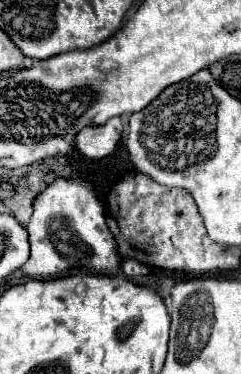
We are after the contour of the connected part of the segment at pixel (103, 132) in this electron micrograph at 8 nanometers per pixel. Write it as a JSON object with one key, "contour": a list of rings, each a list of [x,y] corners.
{"contour":[[[113,117],[105,125],[85,127],[77,135],[77,149],[89,159],[103,159],[117,149],[117,143],[123,133],[125,133],[123,119]]]}

